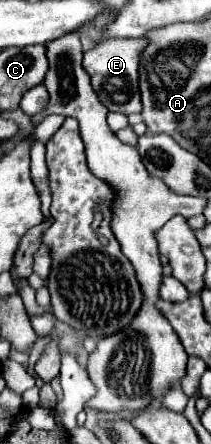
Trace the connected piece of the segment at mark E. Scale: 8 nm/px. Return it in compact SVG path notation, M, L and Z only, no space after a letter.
M109 37L103 43L97 43L93 49L85 51L83 67L91 75L91 85L99 95L99 101L109 109L123 115L141 113L141 97L139 97L139 61L141 51L149 41L145 37Z

